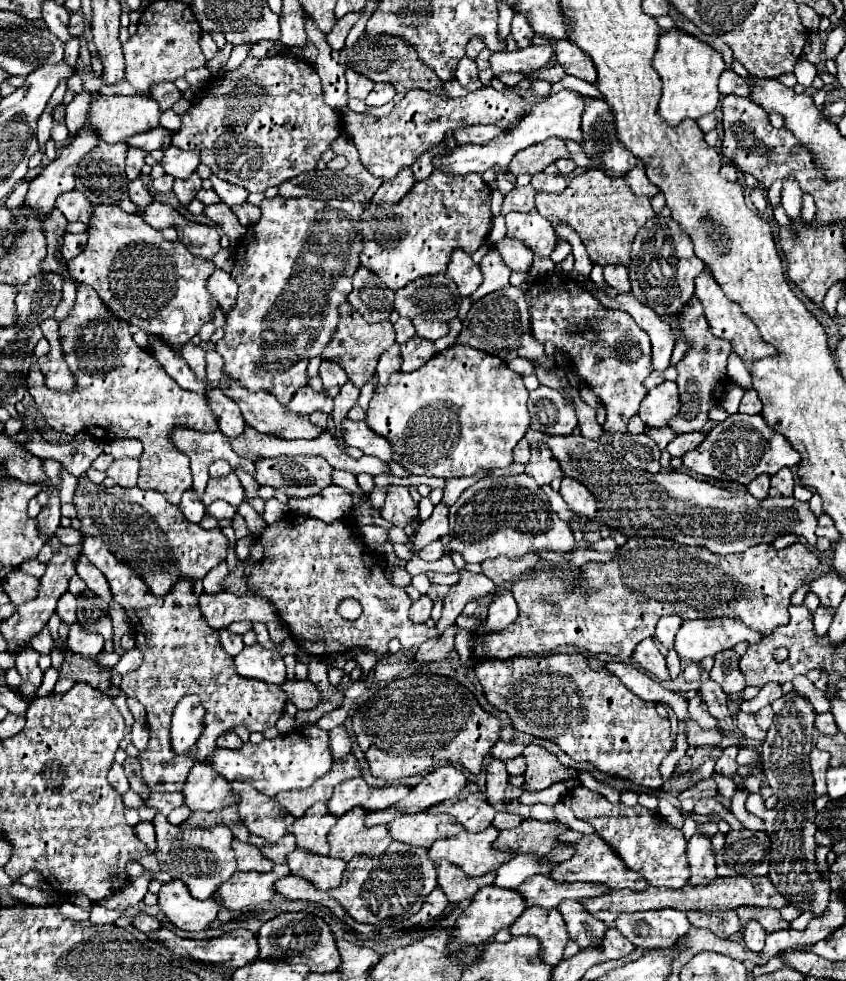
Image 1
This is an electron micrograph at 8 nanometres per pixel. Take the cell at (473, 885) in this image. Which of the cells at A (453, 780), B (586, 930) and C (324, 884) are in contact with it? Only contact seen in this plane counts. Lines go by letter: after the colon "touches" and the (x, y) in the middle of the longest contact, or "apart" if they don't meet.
A: apart
B: apart
C: apart

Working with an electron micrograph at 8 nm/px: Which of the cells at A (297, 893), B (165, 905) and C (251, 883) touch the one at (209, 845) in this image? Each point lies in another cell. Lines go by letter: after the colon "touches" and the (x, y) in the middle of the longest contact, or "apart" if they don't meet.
A: apart
B: touches (189, 891)
C: touches (223, 883)

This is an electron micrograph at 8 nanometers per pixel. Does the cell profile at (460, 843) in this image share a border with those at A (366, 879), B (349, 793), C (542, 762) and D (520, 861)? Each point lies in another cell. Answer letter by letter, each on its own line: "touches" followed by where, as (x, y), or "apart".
A: touches (429, 857)
B: apart
C: apart
D: touches (505, 861)

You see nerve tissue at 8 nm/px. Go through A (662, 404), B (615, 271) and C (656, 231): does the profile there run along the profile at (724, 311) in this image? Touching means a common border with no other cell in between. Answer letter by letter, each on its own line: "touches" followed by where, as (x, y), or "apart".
A: apart
B: apart
C: touches (694, 281)

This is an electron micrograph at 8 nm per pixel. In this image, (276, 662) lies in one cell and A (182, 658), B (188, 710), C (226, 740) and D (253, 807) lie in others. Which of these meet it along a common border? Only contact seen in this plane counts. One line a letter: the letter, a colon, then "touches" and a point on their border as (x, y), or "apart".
A: touches (251, 679)
B: apart
C: apart
D: apart

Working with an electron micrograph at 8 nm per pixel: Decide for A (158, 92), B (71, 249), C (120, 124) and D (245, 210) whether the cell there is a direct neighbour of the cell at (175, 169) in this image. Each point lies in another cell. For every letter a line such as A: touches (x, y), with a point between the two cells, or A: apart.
A: apart
B: apart
C: apart
D: apart

